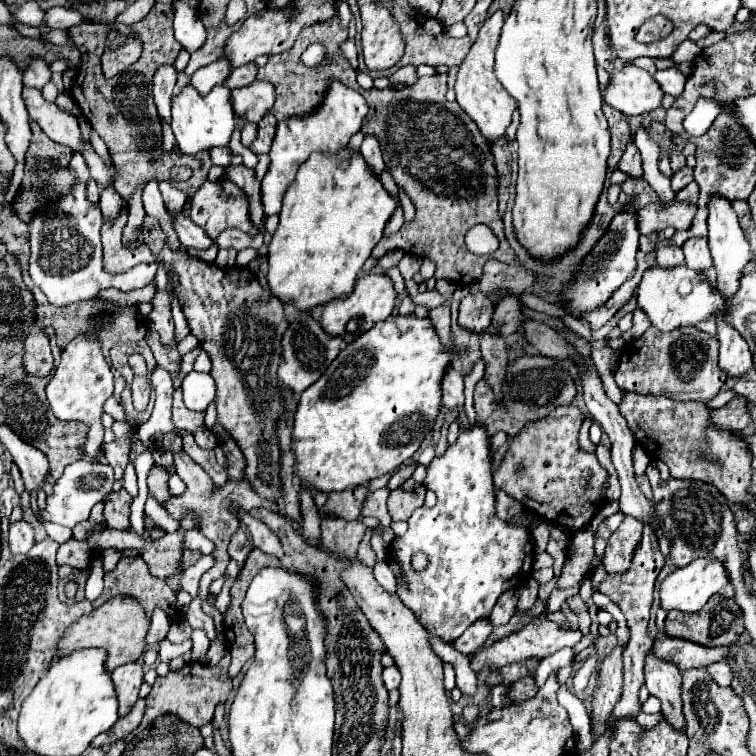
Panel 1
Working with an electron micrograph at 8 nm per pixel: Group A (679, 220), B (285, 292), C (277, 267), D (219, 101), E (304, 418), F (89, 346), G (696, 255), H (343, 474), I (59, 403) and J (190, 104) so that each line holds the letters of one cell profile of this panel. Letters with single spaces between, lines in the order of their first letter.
A
B C
D J
E H
F I
G

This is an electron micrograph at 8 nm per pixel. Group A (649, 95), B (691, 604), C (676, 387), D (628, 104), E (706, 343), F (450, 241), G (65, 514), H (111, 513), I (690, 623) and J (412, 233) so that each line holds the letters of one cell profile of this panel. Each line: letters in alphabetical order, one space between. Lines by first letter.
A D
B
C E
F J
G
H
I

